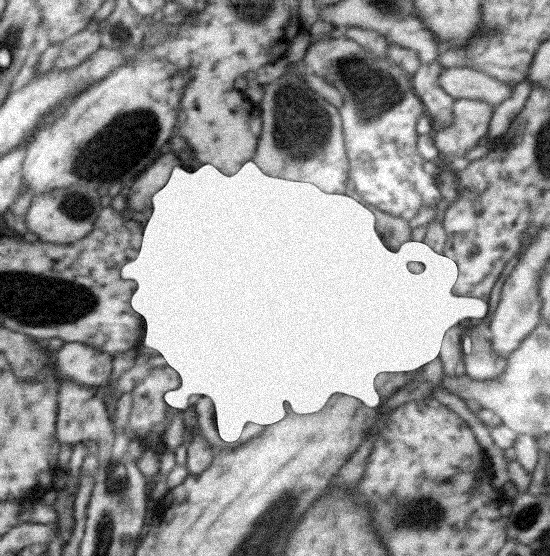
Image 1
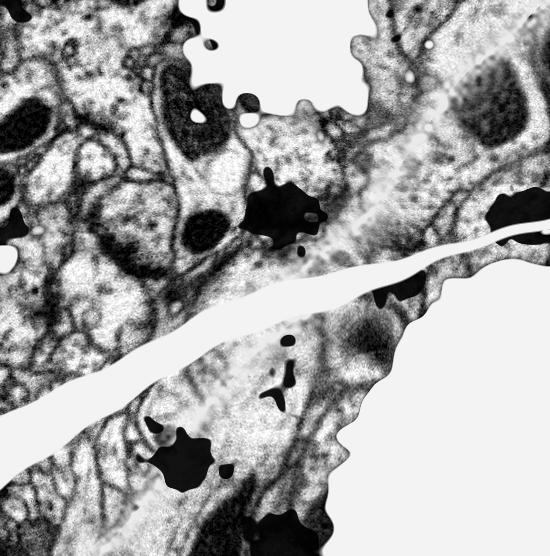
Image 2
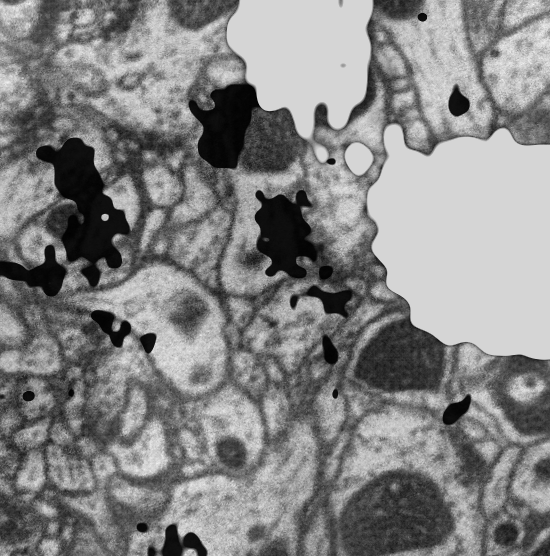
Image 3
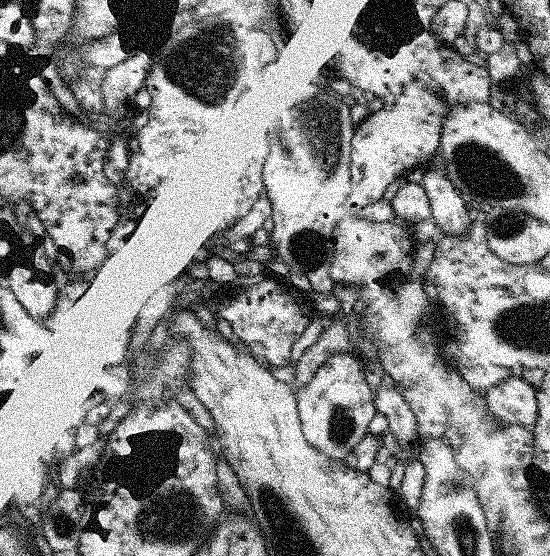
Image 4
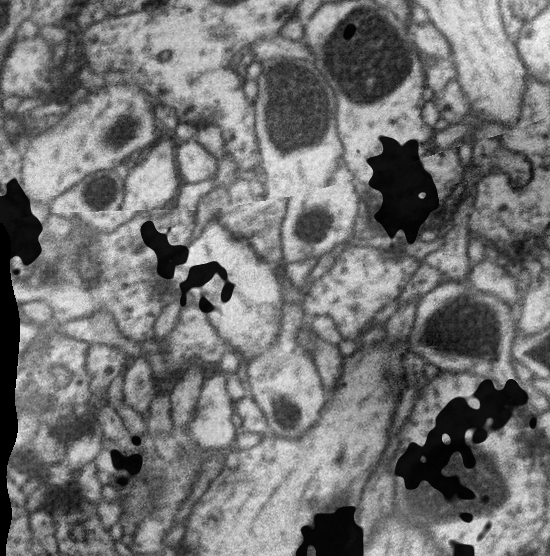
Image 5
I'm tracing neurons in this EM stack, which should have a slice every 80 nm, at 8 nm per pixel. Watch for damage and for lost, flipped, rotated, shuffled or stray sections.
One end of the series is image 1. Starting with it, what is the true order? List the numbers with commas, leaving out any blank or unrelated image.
1, 4, 2, 5, 3

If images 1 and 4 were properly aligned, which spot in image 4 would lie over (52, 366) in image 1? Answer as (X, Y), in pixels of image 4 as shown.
(540, 400)

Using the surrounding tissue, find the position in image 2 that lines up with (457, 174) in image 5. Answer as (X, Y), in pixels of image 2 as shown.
(340, 184)

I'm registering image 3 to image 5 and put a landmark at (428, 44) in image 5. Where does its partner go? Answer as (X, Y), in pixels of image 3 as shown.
(392, 68)

